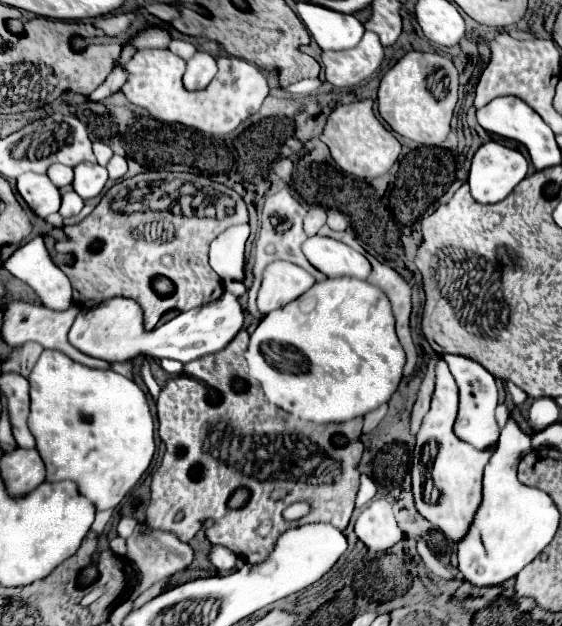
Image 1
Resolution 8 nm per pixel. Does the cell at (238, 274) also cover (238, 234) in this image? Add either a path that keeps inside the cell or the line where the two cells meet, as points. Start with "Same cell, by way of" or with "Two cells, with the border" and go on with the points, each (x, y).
Same cell, by way of (234, 254)

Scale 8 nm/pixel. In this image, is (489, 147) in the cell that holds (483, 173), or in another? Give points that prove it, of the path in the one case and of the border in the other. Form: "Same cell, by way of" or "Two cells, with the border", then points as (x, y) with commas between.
Same cell, by way of (496, 167)

